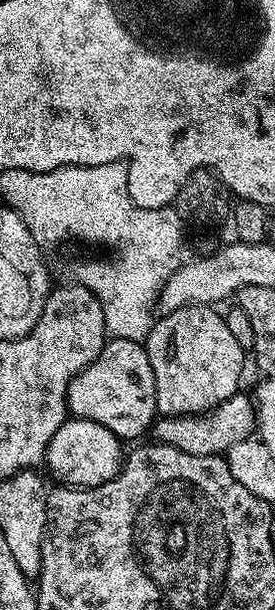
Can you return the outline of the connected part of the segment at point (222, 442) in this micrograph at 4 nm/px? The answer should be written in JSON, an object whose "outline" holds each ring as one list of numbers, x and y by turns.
{"outline":[[244,391,226,399,209,413,201,413,195,417,160,417,155,422,155,440,161,445,178,447,178,451,187,451,190,455,224,455,234,443,249,440,257,432,256,407,251,396]]}

